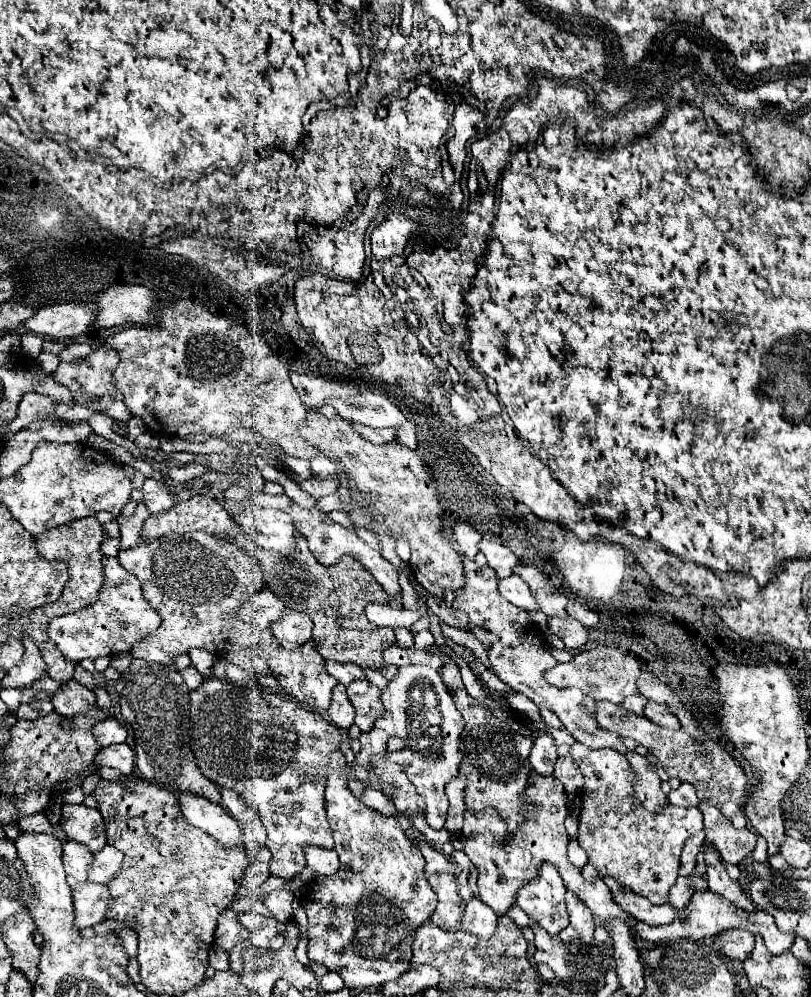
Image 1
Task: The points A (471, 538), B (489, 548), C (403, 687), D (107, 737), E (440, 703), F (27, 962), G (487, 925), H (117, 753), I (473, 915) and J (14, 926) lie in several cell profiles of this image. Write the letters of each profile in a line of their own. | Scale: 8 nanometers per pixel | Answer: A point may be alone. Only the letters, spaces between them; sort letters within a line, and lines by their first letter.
A
B
C E
D
F J
G I
H

